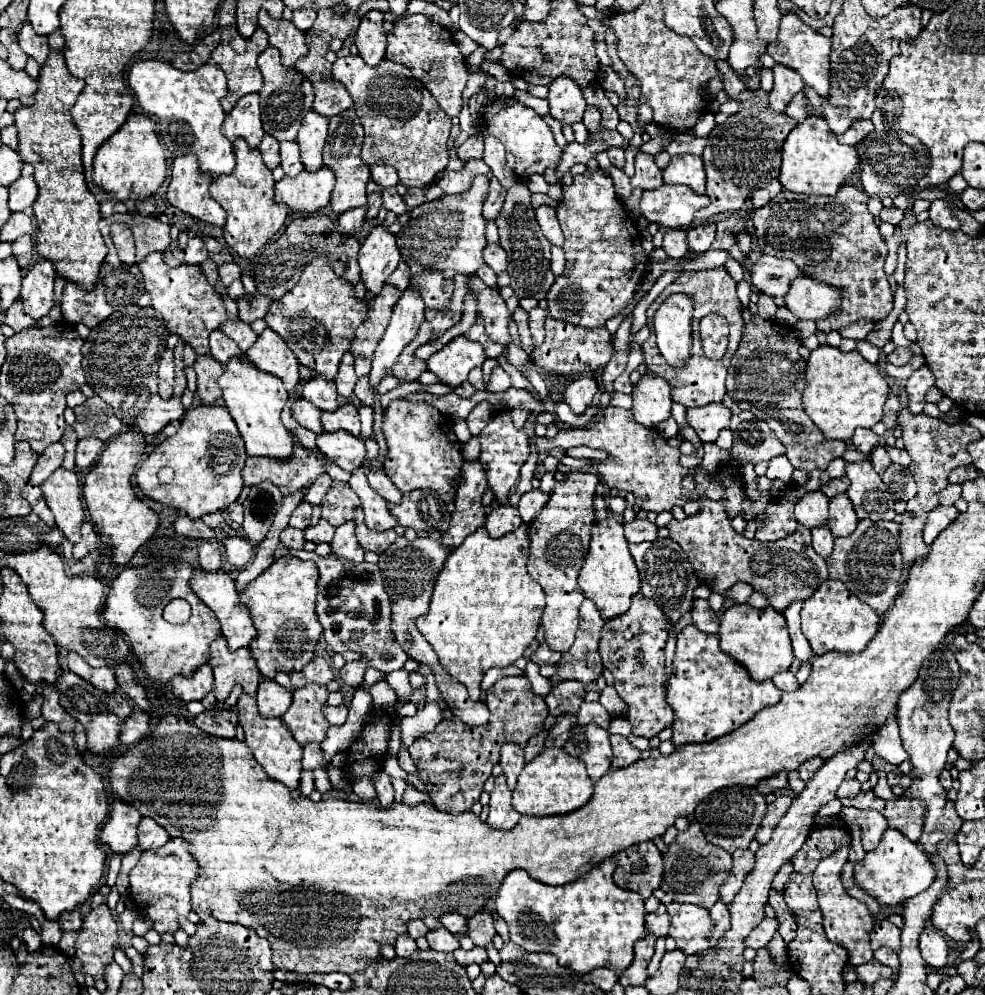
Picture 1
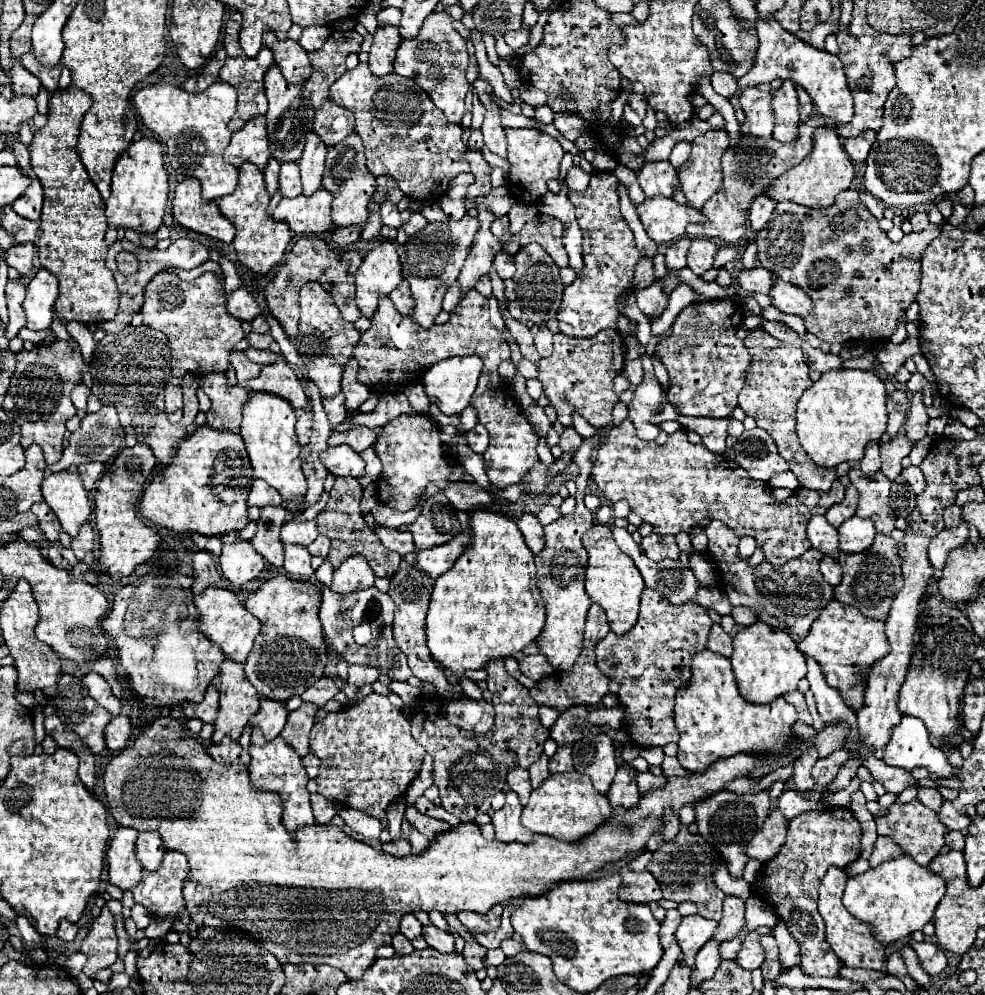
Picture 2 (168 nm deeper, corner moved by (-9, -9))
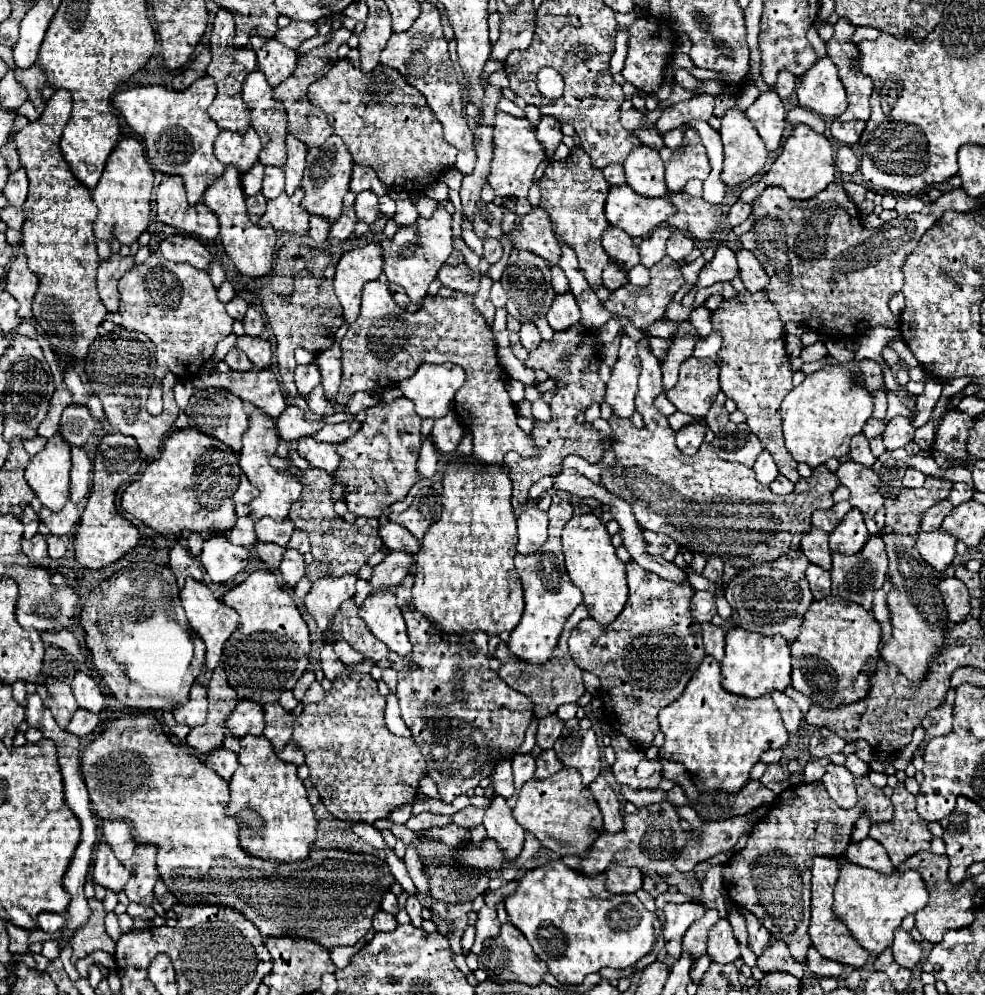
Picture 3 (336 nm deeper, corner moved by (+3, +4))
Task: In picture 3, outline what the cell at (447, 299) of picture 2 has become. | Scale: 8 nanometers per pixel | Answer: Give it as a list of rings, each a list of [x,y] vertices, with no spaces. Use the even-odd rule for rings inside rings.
[[[465,263],[461,265],[443,265],[437,273],[437,279],[441,279],[443,285],[451,287],[453,291],[461,291],[465,295],[475,295],[477,289],[479,289],[479,279],[481,279],[481,273],[479,271],[473,271],[469,269]]]

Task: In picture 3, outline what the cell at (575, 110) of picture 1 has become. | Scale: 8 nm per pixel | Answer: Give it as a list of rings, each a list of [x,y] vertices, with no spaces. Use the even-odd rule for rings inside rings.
[[[541,117],[539,125],[535,127],[535,133],[537,133],[537,141],[541,141],[541,145],[545,145],[545,155],[553,155],[557,145],[563,139],[561,123],[557,123],[553,117]]]

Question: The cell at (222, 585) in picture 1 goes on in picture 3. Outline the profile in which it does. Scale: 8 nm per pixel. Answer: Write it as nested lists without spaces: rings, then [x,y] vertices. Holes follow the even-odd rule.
[[[187,579],[185,581],[185,587],[181,589],[179,599],[181,599],[181,605],[185,609],[185,615],[187,615],[189,623],[191,623],[191,627],[197,631],[197,635],[203,639],[203,643],[207,647],[205,665],[207,665],[209,671],[213,671],[219,665],[219,661],[221,661],[221,651],[223,651],[225,641],[231,637],[231,633],[239,625],[239,617],[237,617],[237,613],[231,607],[227,607],[219,599],[215,599],[207,585],[203,585],[203,583],[195,581],[195,579]]]

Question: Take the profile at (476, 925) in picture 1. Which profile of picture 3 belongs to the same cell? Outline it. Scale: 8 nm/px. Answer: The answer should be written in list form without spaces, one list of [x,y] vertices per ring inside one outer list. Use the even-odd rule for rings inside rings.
[[[381,819],[375,823],[379,831],[389,829],[397,839],[401,839],[405,843],[405,847],[417,847],[417,855],[423,863],[425,873],[429,873],[429,895],[445,901],[445,903],[463,903],[463,901],[472,901],[481,893],[485,893],[489,888],[489,875],[481,874],[466,874],[460,873],[458,870],[457,847],[447,847],[443,843],[433,841],[429,835],[417,833],[407,829],[405,825],[395,825],[389,819]],[[467,883],[467,885],[465,885]]]

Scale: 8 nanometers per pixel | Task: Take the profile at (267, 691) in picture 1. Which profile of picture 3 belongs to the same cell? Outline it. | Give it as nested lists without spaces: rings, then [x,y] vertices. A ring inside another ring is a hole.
[[[237,701],[235,711],[231,713],[227,721],[227,733],[241,739],[243,735],[263,735],[265,719],[263,719],[263,707],[253,701]]]

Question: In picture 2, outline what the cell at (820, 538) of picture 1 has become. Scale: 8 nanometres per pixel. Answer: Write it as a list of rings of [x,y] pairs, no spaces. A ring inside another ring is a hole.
[[[823,556],[821,574],[823,574],[825,582],[829,582],[831,586],[837,586],[841,582],[841,564],[839,564],[839,560],[833,558],[833,556]]]

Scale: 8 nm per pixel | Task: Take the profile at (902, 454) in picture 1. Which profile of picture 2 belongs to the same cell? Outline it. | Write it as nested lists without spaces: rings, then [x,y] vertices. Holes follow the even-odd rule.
[[[909,466],[909,468],[905,468],[905,470],[901,472],[901,476],[903,476],[905,482],[909,482],[909,484],[913,486],[913,490],[915,490],[917,494],[921,494],[921,492],[925,490],[925,478],[923,478],[923,472],[921,472],[919,466]]]

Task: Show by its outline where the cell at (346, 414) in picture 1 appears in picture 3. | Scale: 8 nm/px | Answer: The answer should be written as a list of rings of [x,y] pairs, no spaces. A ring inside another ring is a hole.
[[[349,419],[349,421],[337,423],[337,425],[325,425],[321,431],[317,431],[313,435],[313,439],[325,441],[325,443],[341,443],[341,441],[349,439],[351,435],[355,435],[359,431],[359,427],[361,427],[359,419]]]

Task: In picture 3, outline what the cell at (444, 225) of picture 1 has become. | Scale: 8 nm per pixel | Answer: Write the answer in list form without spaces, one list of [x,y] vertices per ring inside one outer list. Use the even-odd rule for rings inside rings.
[[[437,207],[429,219],[419,217],[413,225],[397,229],[395,237],[383,249],[383,271],[389,283],[401,285],[407,297],[413,303],[419,303],[427,295],[429,283],[437,277],[437,269],[441,269],[451,251],[451,215],[443,207]]]

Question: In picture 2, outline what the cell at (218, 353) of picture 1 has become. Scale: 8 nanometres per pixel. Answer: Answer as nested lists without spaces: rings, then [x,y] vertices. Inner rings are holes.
[[[231,350],[229,354],[229,364],[233,366],[235,370],[235,376],[237,376],[237,382],[243,386],[247,380],[251,378],[257,378],[257,374],[261,372],[261,366],[257,366],[255,362],[251,362],[243,352],[239,350]]]

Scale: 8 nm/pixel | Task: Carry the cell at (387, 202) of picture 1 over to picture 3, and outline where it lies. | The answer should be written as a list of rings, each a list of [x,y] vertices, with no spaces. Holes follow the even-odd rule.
[[[371,191],[357,193],[357,199],[355,199],[355,213],[357,213],[357,219],[359,219],[359,221],[371,225],[371,223],[379,217],[377,195],[371,193]]]

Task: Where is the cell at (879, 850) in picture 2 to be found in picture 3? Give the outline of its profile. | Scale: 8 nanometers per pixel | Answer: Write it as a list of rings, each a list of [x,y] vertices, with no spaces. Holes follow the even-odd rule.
[[[867,837],[859,843],[851,843],[847,847],[845,855],[853,865],[869,867],[869,869],[875,869],[879,873],[893,873],[893,869],[895,869],[889,861],[889,855],[887,855],[885,847],[871,837]]]

